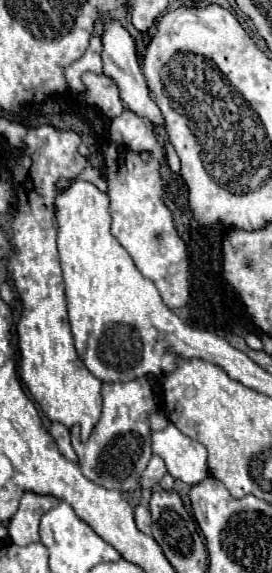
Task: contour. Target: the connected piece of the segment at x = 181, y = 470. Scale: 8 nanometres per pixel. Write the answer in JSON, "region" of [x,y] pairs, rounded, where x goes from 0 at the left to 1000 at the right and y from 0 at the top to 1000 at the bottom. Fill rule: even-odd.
{"region":[[[629,736],[599,750],[555,754],[555,785],[599,799],[614,824],[680,845],[710,848],[761,834],[754,778],[673,761]]]}

